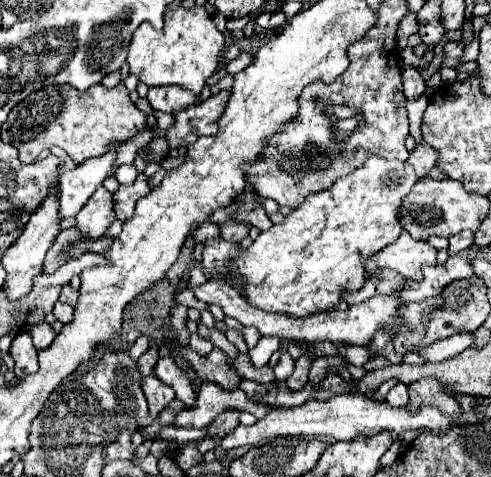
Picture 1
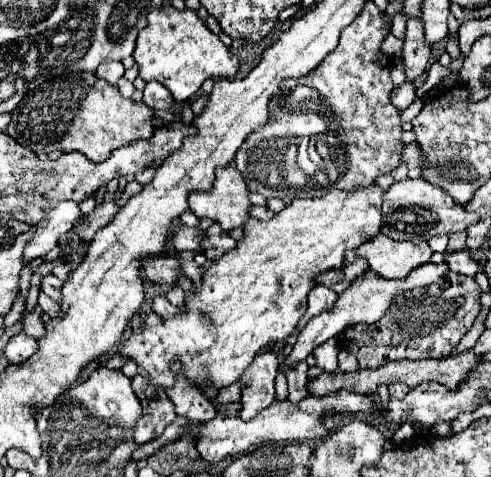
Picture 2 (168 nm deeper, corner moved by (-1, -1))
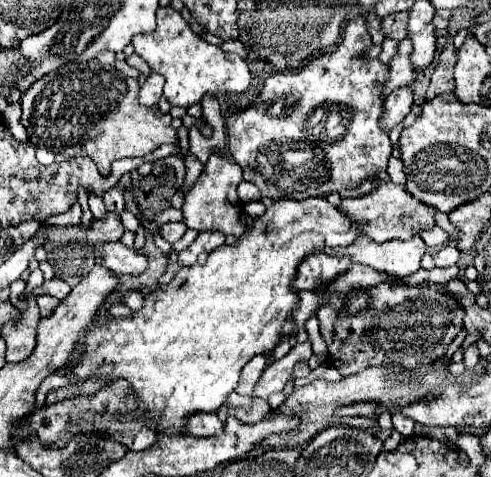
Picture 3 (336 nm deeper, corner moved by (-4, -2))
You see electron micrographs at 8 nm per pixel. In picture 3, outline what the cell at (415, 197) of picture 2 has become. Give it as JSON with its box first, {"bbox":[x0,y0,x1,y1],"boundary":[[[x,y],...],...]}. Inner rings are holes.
{"bbox":[339,182,435,242],"boundary":[[[381,182],[381,186],[361,198],[345,198],[339,206],[339,210],[347,212],[355,224],[363,228],[363,234],[373,238],[375,242],[387,242],[387,240],[409,240],[417,236],[421,230],[431,230],[435,226],[435,214],[433,206],[425,206],[423,202],[417,202],[409,192],[405,192],[403,184],[391,184]]]}

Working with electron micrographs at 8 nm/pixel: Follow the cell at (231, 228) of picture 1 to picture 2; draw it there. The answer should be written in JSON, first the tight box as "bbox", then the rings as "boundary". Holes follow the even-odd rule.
{"bbox":[200,223,236,261],"boundary":[[[214,223],[214,225],[204,233],[204,239],[202,239],[200,245],[202,245],[202,247],[200,247],[200,253],[206,255],[206,259],[210,261],[210,259],[220,257],[222,253],[234,249],[236,241],[234,241],[228,233],[224,233],[218,223]]]}

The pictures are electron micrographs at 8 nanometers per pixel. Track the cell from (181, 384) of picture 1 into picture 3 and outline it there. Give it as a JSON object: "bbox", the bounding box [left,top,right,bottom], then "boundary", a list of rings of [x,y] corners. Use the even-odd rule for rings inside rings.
{"bbox":[185,414,223,436],"boundary":[[[193,414],[193,418],[185,422],[185,430],[191,436],[217,436],[223,430],[223,422],[217,414]]]}

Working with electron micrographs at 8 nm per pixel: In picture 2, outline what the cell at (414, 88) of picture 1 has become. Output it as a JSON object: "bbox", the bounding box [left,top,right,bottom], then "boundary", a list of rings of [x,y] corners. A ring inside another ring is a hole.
{"bbox":[390,81,416,111],"boundary":[[[410,81],[402,83],[400,87],[396,87],[396,89],[392,91],[392,95],[390,95],[392,105],[394,105],[396,109],[400,109],[400,111],[404,111],[406,107],[410,107],[410,103],[412,103],[414,99],[416,99],[416,89],[414,89],[414,85],[412,85]]]}

